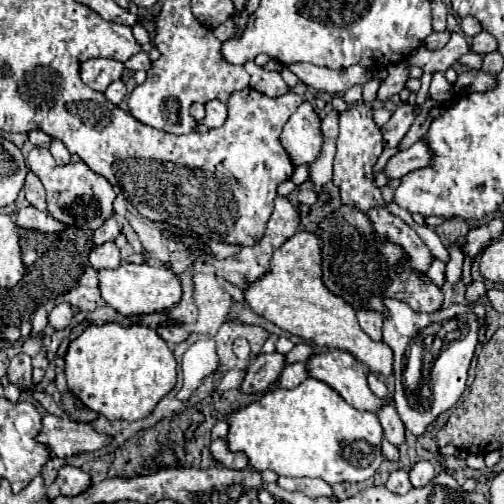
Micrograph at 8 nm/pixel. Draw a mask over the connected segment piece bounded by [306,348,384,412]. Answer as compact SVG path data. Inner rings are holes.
M336 348L312 354L306 362L306 370L312 378L332 386L350 406L358 410L376 412L384 404L384 400L370 392L362 364L346 350Z

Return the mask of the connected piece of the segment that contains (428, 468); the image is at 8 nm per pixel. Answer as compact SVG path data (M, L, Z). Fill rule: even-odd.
M426 460L416 462L416 466L410 470L410 482L412 482L414 488L426 486L432 478L434 478L434 466Z

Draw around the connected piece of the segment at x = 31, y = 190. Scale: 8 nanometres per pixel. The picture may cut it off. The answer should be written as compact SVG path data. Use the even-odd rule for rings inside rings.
M28 172L26 182L24 182L24 192L26 192L26 200L36 206L38 210L46 210L46 202L44 202L44 186L38 180L36 174Z

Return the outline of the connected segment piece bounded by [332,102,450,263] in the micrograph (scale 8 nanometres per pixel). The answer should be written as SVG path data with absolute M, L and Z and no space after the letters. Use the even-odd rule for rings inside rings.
M366 102L352 104L348 110L340 112L340 134L338 134L338 140L336 140L336 148L338 150L336 150L336 158L334 158L334 178L332 178L332 182L340 192L342 204L352 206L352 208L362 210L362 212L366 212L372 206L382 206L388 209L416 231L430 248L435 258L447 263L450 259L448 251L432 228L418 225L407 210L400 208L396 203L386 203L382 200L380 188L374 184L372 170L374 170L376 160L380 158L380 154L384 150L384 144L382 144L382 132L376 126L372 114L374 114L374 110Z

